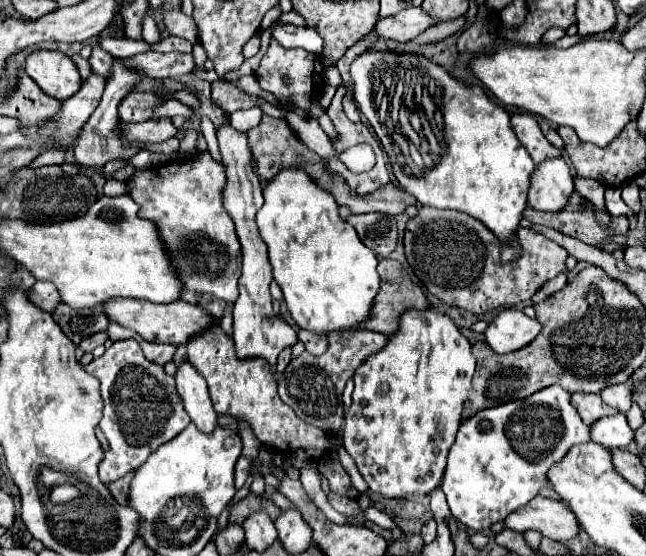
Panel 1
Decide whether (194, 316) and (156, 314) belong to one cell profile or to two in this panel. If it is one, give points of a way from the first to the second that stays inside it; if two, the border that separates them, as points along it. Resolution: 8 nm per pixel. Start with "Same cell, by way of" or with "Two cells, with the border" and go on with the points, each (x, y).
Same cell, by way of (175, 320)

